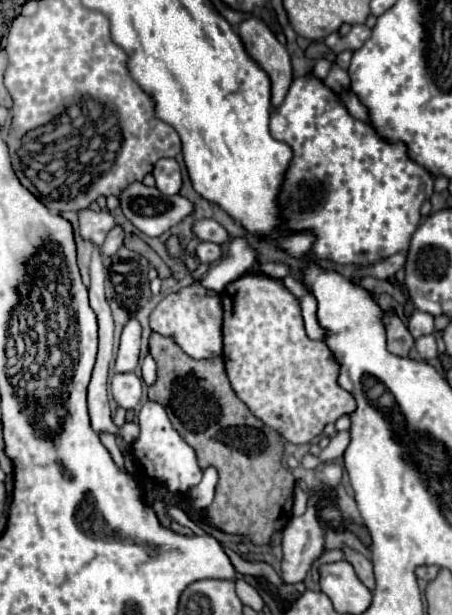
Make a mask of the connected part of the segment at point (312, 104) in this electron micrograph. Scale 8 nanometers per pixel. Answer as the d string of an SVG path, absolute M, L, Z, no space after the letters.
M301 76L297 80L293 80L291 88L289 88L289 94L287 98L283 100L283 104L275 106L271 110L271 122L269 122L269 128L271 128L271 136L289 144L291 150L293 150L293 158L285 170L285 176L283 176L283 184L281 184L281 190L279 190L279 196L277 196L277 206L279 206L279 218L283 218L281 222L281 228L287 230L287 232L307 232L307 234L313 234L315 236L315 242L311 246L311 252L315 254L315 258L319 260L331 260L331 262L337 262L337 264L355 264L355 266L369 266L371 262L377 262L379 258L387 258L391 254L397 254L397 252L407 252L407 246L409 246L409 240L411 240L411 234L417 230L419 226L419 208L421 204L431 198L433 194L433 178L431 174L417 162L413 162L407 154L407 148L403 142L387 142L383 136L377 134L377 130L369 124L369 122L361 122L357 118L353 118L345 104L337 98L337 94L327 88L317 76Z

